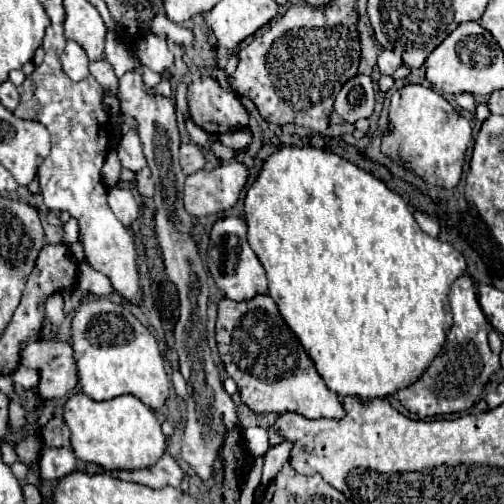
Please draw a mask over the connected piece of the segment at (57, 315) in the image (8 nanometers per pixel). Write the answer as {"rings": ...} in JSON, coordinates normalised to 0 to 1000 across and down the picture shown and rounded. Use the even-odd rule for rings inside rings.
{"rings":[[[107,581],[95,597],[91,597],[91,629],[103,637],[103,657],[111,657],[119,649],[119,641],[127,637],[127,617],[123,617],[127,593],[119,581]]]}

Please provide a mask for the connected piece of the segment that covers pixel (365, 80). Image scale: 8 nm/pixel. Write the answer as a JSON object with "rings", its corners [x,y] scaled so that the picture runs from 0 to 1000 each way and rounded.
{"rings":[[[730,149],[698,153],[671,185],[663,220],[687,240],[706,244],[710,236],[734,232],[742,220],[742,177]]]}

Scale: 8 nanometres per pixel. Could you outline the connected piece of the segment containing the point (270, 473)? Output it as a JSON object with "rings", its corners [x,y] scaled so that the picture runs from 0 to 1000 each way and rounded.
{"rings":[[[567,871],[552,887],[540,887],[540,891],[528,895],[528,903],[524,903],[524,938],[520,938],[520,958],[524,962],[532,962],[548,946],[548,938],[560,931],[560,923],[571,915],[571,899],[579,895],[579,887],[583,887],[583,875]]]}

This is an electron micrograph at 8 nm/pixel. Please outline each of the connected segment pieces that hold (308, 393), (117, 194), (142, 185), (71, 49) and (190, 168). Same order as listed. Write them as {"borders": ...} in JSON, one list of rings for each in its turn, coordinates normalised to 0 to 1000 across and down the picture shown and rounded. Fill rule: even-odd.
{"borders":[[[[536,585],[504,589],[500,597],[460,597],[437,593],[433,601],[433,637],[429,637],[429,677],[437,712],[452,736],[452,744],[468,756],[472,780],[484,804],[492,804],[504,819],[591,819],[607,831],[683,831],[687,812],[679,808],[679,788],[655,776],[623,728],[623,716],[611,708],[587,665],[575,657],[567,637],[560,633],[548,601]]],[[[230,371],[230,375],[218,375],[214,379],[214,403],[218,403],[218,415],[222,423],[234,431],[234,438],[242,446],[258,446],[274,423],[278,423],[278,411],[266,395],[266,387],[254,379],[254,375],[242,375],[242,371]]],[[[286,331],[286,335],[278,335],[270,343],[270,375],[286,391],[302,391],[306,387],[306,359],[298,351],[298,335],[294,331]]],[[[135,81],[123,109],[119,109],[127,145],[143,157],[143,161],[163,161],[167,153],[175,153],[175,113],[167,105],[167,97],[151,85],[151,81]]],[[[369,284],[357,288],[357,331],[365,339],[365,347],[381,347],[397,335],[405,335],[409,315],[401,304],[401,292],[393,292],[389,284]]]]}

